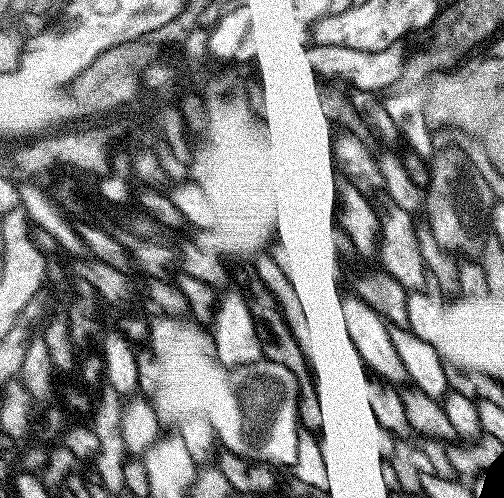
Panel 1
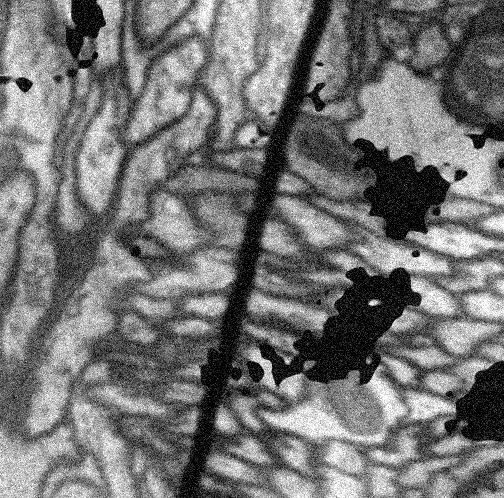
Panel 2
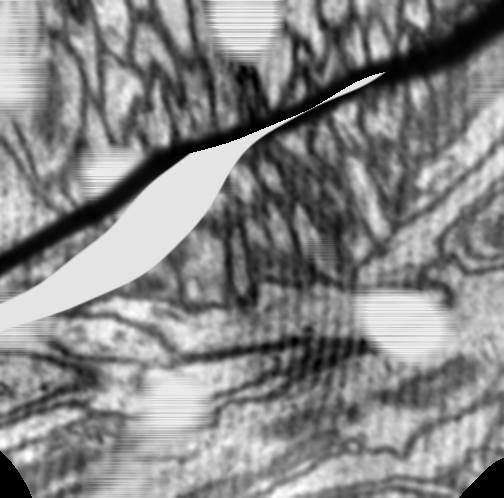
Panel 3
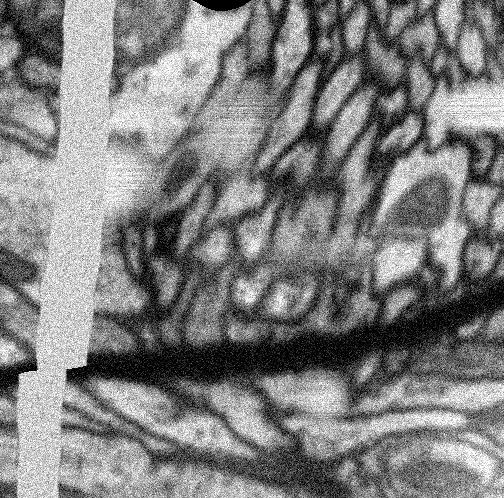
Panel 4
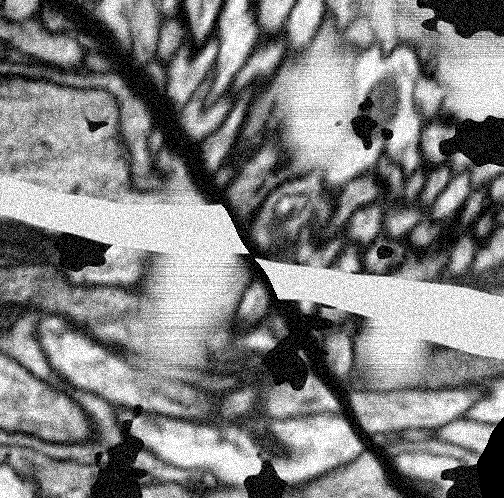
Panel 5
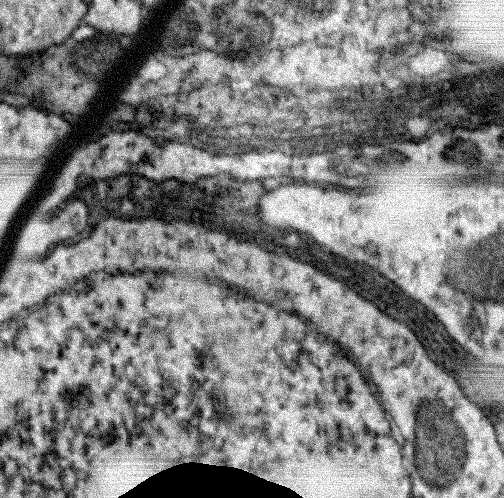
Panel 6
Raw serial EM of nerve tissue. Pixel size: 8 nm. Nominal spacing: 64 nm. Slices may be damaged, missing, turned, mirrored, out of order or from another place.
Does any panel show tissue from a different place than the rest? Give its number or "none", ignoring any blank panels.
6

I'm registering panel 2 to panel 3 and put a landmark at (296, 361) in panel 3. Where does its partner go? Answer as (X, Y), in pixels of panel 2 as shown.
(69, 260)

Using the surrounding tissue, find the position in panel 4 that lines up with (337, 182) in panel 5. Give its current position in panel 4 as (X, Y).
(390, 270)

